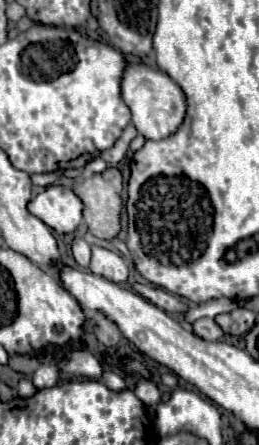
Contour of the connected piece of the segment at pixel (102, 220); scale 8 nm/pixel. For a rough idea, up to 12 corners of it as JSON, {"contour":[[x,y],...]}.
{"contour":[[117,169],[95,173],[75,187],[83,217],[99,239],[121,231]]}

